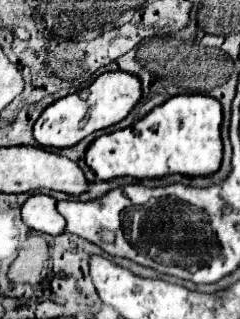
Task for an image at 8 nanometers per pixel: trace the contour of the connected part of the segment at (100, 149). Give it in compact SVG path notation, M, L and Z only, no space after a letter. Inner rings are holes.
M179 94L161 106L155 106L131 126L95 138L85 152L85 162L99 180L117 176L161 178L167 174L213 174L221 166L223 156L221 118L221 104L215 98L203 94Z

